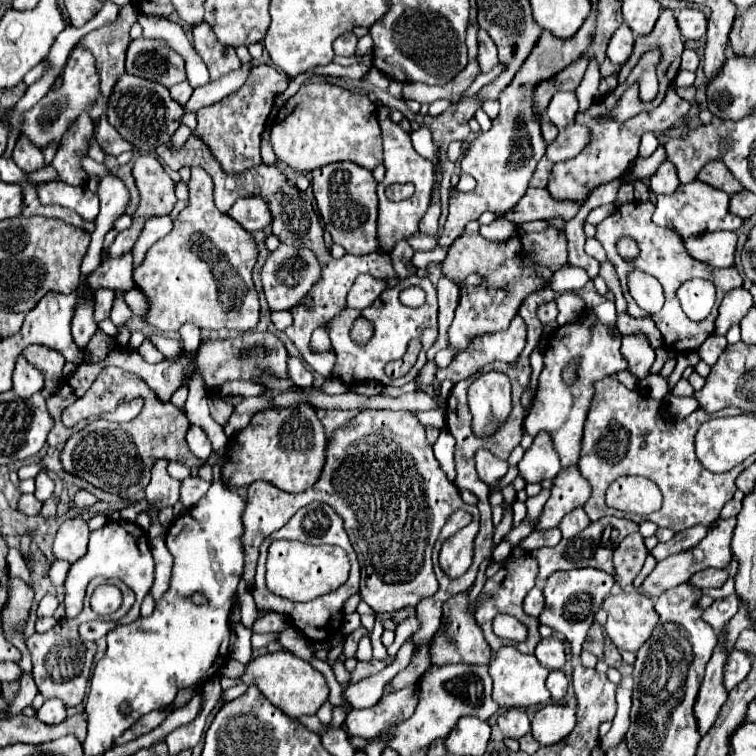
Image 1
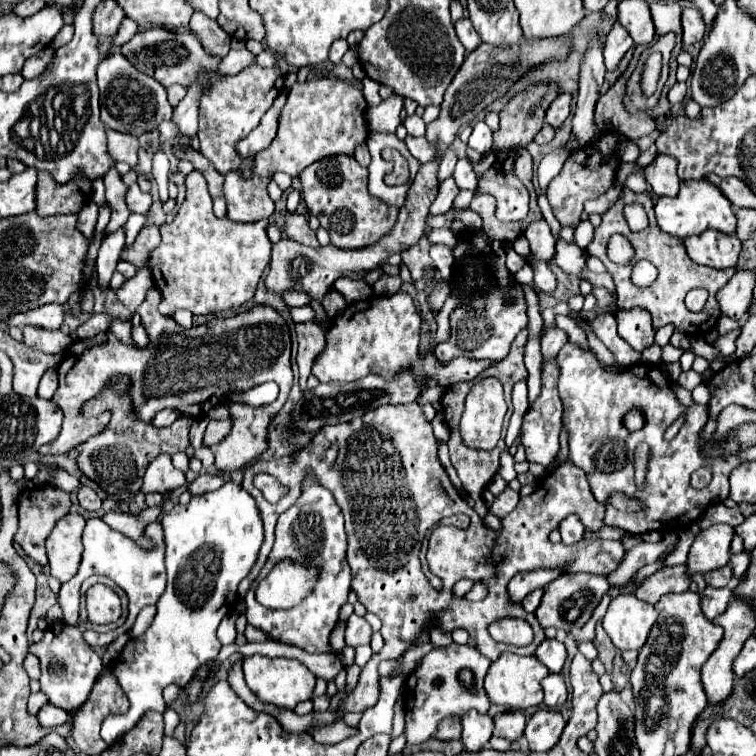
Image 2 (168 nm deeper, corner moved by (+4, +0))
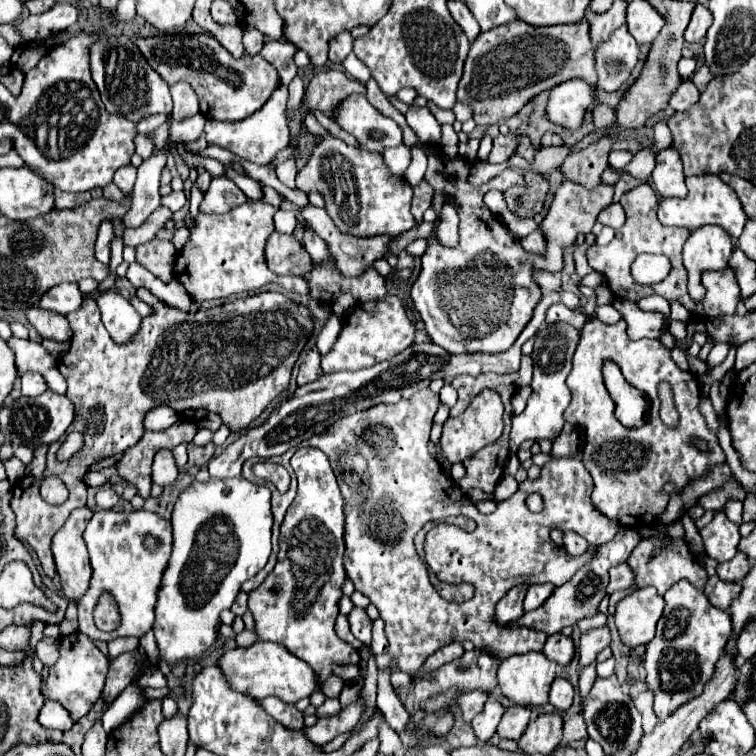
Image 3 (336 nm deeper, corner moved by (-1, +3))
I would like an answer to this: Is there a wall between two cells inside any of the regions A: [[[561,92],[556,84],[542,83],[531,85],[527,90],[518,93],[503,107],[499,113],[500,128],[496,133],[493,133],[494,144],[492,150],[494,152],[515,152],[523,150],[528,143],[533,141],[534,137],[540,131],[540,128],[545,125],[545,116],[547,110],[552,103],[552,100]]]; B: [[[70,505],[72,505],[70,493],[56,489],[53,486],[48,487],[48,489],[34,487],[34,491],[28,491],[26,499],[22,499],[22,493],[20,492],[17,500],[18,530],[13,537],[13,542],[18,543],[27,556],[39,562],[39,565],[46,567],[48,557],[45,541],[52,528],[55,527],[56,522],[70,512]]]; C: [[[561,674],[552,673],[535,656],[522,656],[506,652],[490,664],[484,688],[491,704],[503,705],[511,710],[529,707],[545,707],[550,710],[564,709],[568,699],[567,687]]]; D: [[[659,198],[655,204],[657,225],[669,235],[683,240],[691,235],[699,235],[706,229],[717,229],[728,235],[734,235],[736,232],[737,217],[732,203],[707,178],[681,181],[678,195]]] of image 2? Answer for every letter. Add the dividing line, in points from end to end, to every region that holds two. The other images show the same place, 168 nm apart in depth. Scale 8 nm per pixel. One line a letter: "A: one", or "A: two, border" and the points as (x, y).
A: one
B: one
C: two, border (550, 673), (540, 682), (542, 706)
D: one

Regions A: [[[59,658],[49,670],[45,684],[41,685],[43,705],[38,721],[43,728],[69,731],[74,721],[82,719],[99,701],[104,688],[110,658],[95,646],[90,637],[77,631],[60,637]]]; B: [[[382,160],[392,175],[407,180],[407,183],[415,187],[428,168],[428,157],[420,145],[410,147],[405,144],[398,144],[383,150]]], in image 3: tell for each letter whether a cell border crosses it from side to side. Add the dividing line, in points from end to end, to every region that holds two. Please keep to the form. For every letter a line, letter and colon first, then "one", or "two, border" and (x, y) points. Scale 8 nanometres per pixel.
A: two, border (43, 699), (56, 700), (73, 721)
B: two, border (410, 147), (411, 161), (404, 171), (404, 178)

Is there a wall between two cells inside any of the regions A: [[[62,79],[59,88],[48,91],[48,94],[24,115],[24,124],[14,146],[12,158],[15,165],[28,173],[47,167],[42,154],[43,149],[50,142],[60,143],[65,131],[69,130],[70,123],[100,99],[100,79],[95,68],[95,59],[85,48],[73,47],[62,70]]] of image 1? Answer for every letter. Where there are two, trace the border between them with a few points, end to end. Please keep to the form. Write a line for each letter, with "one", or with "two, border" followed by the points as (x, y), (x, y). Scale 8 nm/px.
A: two, border (20, 133), (24, 133), (42, 149)

